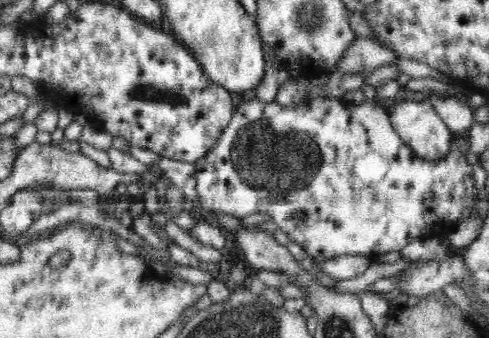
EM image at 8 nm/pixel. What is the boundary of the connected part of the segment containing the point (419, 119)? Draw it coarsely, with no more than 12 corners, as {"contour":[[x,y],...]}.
{"contour":[[428,100],[388,109],[396,133],[420,158],[438,162],[455,134]]}

